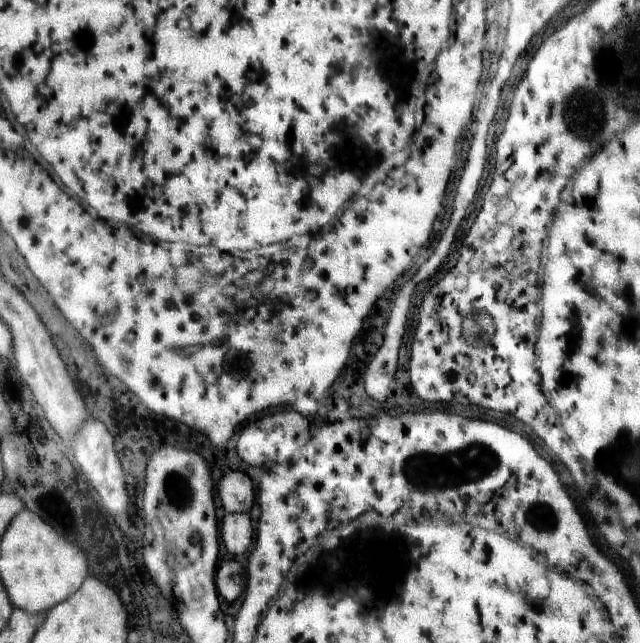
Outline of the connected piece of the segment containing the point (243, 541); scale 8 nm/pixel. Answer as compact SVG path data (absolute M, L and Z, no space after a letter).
M226 513L222 520L222 540L232 556L244 554L252 544L252 522L244 513Z

